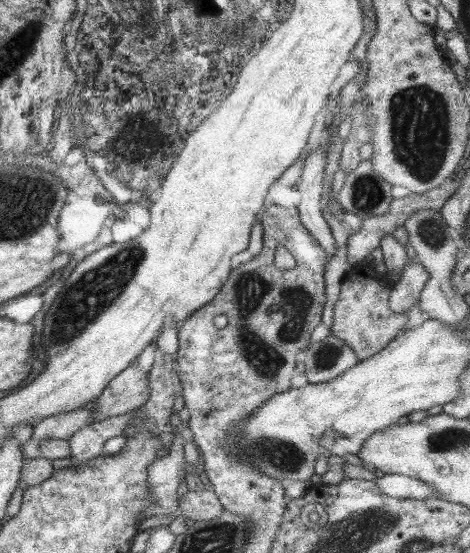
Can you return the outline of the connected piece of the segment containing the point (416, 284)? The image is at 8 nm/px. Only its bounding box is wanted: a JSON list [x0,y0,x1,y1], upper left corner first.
[389,255,429,313]

